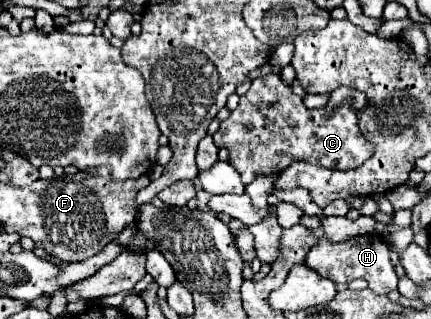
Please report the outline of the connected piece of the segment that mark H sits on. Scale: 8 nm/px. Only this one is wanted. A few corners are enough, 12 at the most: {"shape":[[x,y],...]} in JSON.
{"shape":[[380,234],[318,238],[304,264],[336,284],[364,278],[396,290],[390,246]]}

